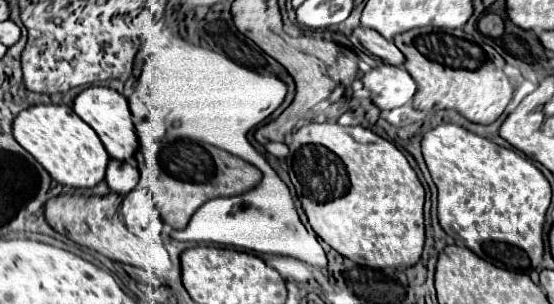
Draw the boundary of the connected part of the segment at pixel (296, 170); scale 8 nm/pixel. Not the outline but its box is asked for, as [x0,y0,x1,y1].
[287,122,425,266]

